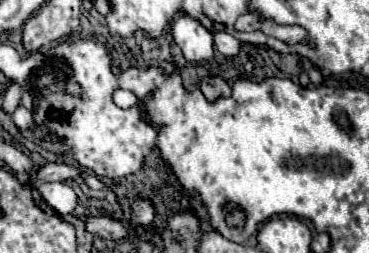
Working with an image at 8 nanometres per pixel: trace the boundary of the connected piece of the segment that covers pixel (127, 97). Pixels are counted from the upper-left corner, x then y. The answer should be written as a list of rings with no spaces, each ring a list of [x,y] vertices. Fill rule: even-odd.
[[[116,91],[114,93],[114,103],[122,109],[128,109],[138,102],[137,97],[130,91]]]

